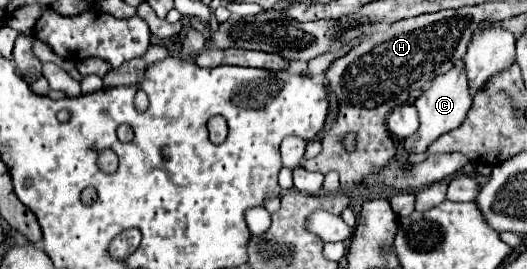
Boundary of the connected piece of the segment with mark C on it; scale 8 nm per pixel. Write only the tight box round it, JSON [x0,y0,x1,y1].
[403,62,471,152]

